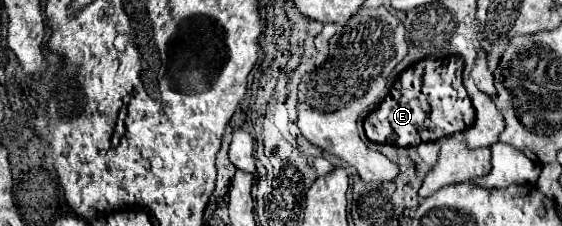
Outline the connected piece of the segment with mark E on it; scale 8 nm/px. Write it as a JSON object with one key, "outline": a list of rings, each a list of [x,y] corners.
{"outline":[[[462,57],[424,59],[408,67],[392,85],[388,97],[364,119],[366,137],[374,143],[390,143],[398,147],[416,147],[426,141],[464,131],[474,121],[474,107],[462,85]]]}

